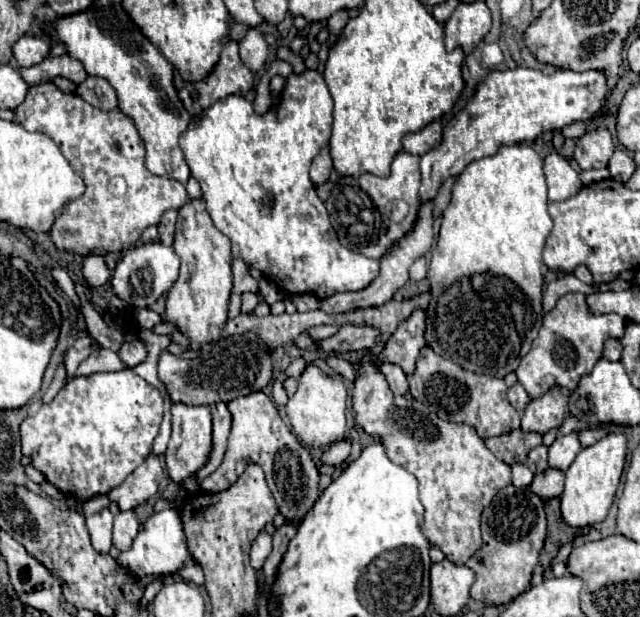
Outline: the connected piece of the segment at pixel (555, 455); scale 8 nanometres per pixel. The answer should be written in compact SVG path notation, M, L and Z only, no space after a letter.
M571 432L567 436L557 436L557 440L549 446L549 466L567 470L579 452L581 452L581 442L577 432Z

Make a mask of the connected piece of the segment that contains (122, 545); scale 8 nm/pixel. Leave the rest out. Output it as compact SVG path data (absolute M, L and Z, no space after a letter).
M135 510L129 512L119 512L115 516L115 526L113 526L113 544L117 546L119 552L127 550L133 542L133 538L137 536L139 530L139 520Z

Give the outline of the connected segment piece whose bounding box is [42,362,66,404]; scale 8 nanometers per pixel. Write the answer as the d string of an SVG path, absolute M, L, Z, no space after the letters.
M62 362L56 371L56 374L48 387L47 390L45 390L45 393L43 395L43 403L50 403L53 398L57 395L58 391L64 386L66 382L66 369L64 362Z

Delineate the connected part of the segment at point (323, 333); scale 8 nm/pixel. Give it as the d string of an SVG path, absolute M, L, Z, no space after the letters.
M315 326L315 328L309 330L309 336L311 336L313 340L321 340L321 338L333 336L337 330L339 330L339 328L335 328L335 326Z

